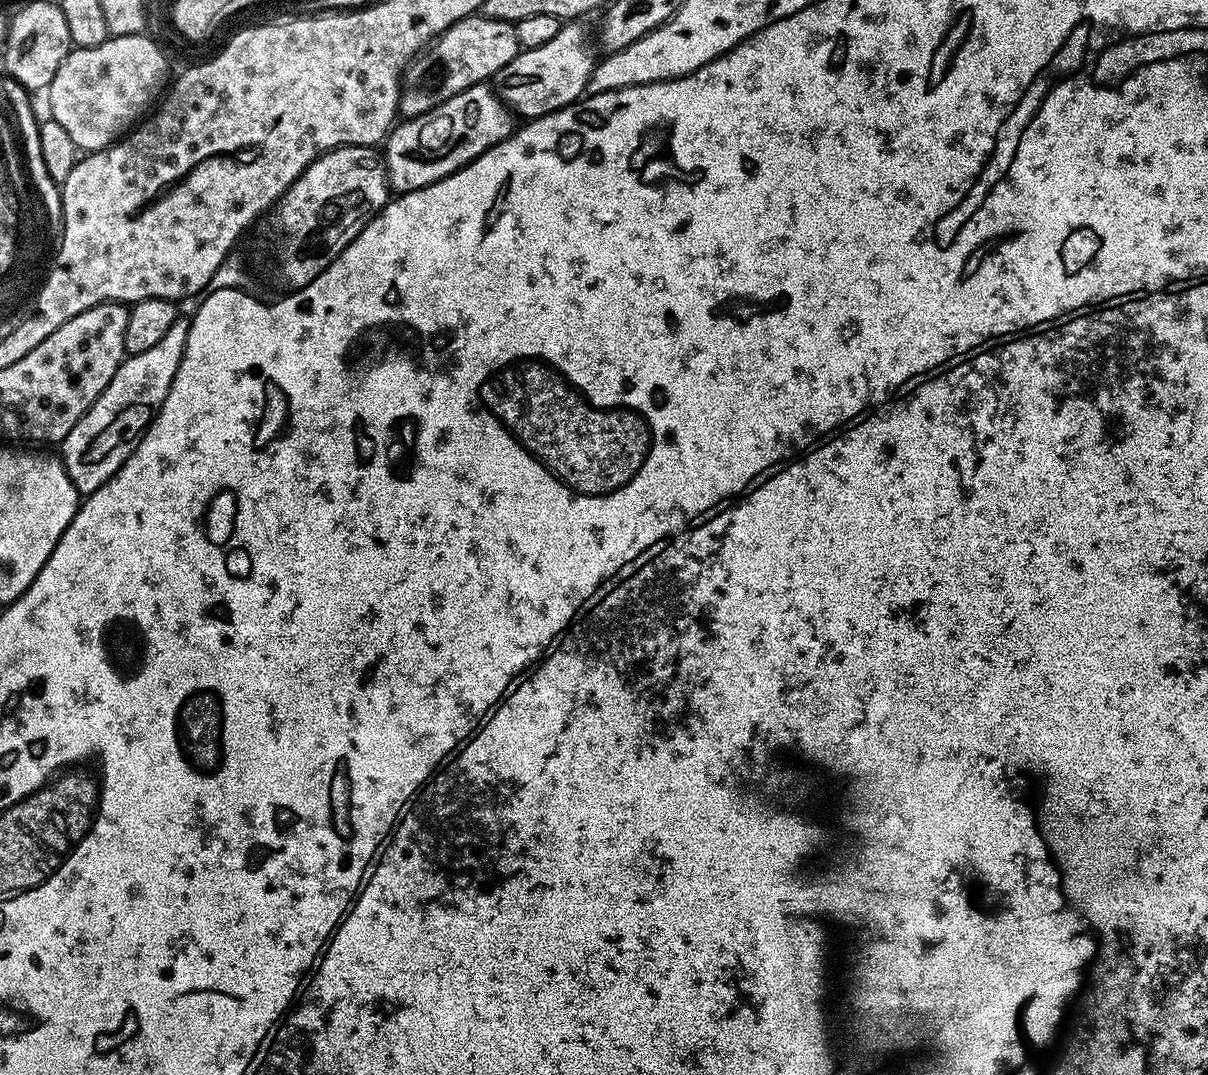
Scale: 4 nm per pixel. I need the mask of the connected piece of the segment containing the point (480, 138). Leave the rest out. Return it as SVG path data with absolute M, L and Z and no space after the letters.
M487 83L475 84L421 116L401 119L382 144L388 183L396 194L413 192L465 168L486 149L514 131L513 113L508 111Z

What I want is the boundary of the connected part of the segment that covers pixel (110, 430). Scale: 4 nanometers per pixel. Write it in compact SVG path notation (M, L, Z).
M177 318L174 326L170 326L170 330L166 330L165 336L158 341L158 346L150 346L150 350L142 350L142 354L125 355L106 390L98 394L74 430L66 434L58 452L77 493L96 492L98 486L107 482L136 449L140 437L152 423L152 417L162 406L174 382L174 374L178 374L178 366L186 350L188 326L187 319Z

